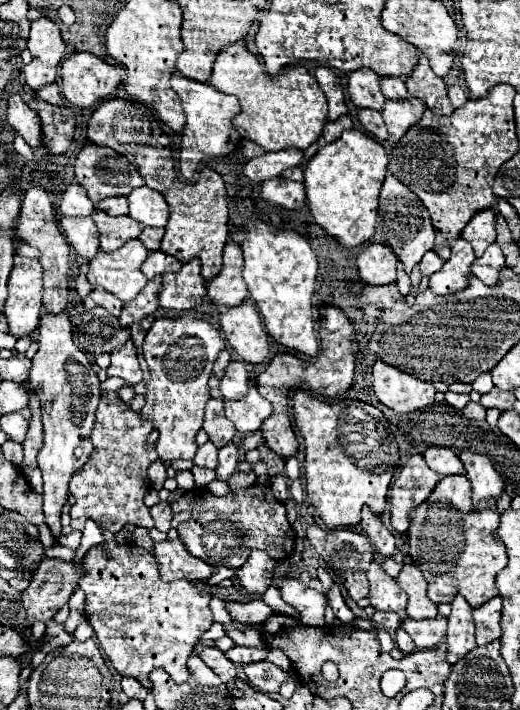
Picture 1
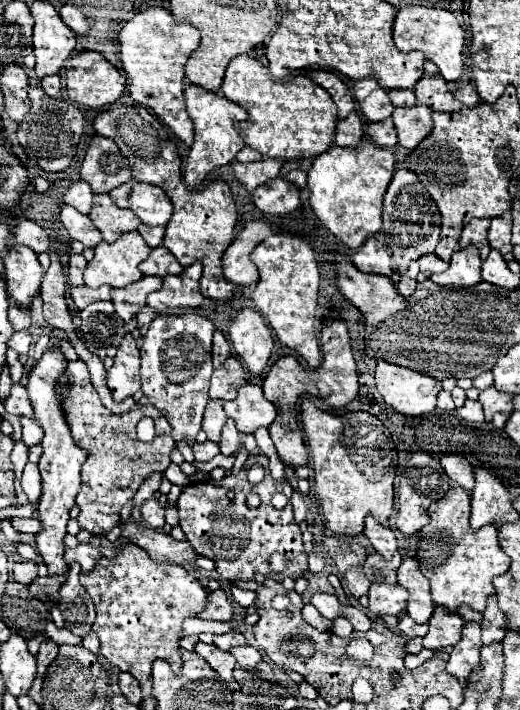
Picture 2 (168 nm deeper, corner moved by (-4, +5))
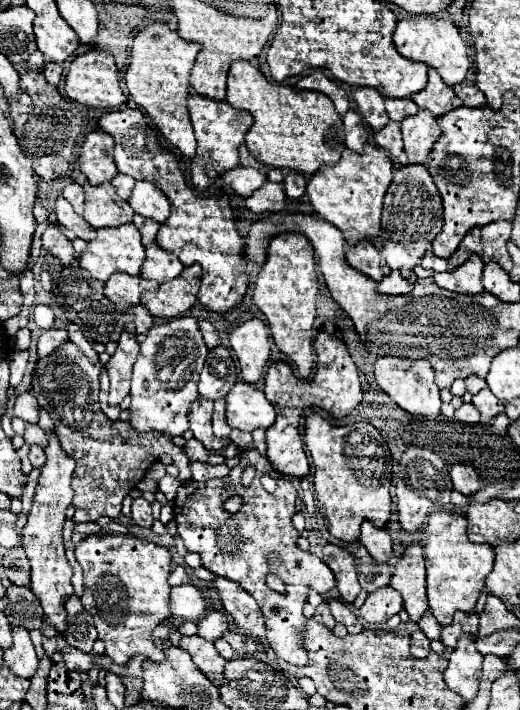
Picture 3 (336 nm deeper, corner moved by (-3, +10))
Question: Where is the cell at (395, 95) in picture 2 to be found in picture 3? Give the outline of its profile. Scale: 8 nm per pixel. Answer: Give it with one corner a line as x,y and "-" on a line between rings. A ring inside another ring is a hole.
388,98
386,100
386,112
388,112
390,120
400,122
402,118
406,118
410,114
416,114
418,106
414,104
412,98

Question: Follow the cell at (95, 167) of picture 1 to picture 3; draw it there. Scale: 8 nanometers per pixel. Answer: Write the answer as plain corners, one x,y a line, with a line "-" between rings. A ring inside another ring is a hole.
94,130
86,136
80,150
80,170
92,186
110,182
118,174
114,162
114,138
110,134

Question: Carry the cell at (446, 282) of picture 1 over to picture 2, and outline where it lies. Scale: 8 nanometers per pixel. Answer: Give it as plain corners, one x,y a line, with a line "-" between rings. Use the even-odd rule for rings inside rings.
465,247
453,253
449,269
445,273
431,275
431,281
437,285
455,285
455,287
473,287
481,283
481,259
475,247

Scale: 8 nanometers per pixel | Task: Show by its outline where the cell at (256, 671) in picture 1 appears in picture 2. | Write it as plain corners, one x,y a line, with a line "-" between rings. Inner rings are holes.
239,645
239,647
231,647
231,649
229,649
229,653
231,653
231,655
237,659
239,667
249,669
249,671
253,671
253,673
255,673
255,669
257,669
257,663
261,661
261,653
259,653
257,649
253,649
251,645

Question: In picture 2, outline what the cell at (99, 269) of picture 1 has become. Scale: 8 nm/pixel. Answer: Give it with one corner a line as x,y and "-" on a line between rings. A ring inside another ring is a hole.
129,231
121,235
115,243
101,241
95,247
93,259
87,263
83,279
87,287
125,287
143,277
139,263
147,259
151,247
139,235
139,231

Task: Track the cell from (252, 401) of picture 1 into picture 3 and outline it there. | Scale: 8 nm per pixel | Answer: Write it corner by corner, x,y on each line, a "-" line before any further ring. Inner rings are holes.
236,382
226,396
226,420
232,428
252,432
274,424
274,406
254,384

